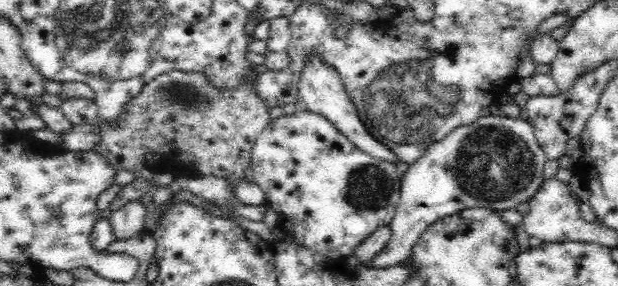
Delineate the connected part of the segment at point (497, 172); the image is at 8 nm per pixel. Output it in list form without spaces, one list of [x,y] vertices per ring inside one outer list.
[[[489,114],[472,124],[452,129],[451,133],[447,133],[441,141],[431,144],[415,163],[409,164],[400,181],[400,202],[390,224],[392,231],[390,242],[363,266],[369,270],[383,269],[409,261],[413,248],[424,229],[441,217],[473,208],[489,208],[502,212],[506,209],[514,209],[519,203],[529,201],[530,197],[539,191],[545,179],[543,165],[546,161],[546,153],[537,141],[533,126],[526,119]]]

